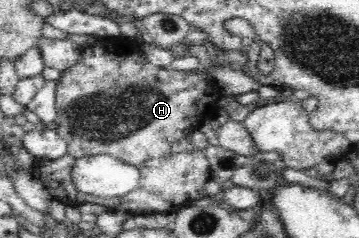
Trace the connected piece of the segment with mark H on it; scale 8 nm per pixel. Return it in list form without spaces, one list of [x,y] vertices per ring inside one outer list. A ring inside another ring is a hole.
[[[97,37],[92,44],[96,47],[82,50],[80,62],[63,72],[56,82],[56,130],[65,141],[67,150],[58,159],[39,162],[40,183],[51,193],[53,199],[62,203],[67,200],[78,205],[93,203],[105,207],[107,211],[126,211],[129,215],[136,216],[178,212],[205,195],[205,185],[211,177],[208,156],[192,145],[190,133],[194,133],[204,120],[212,120],[216,116],[215,106],[221,93],[214,71],[244,72],[250,63],[248,52],[232,48],[211,49],[207,64],[199,64],[197,68],[188,71],[178,71],[150,63],[139,49],[123,55],[112,53],[110,49],[102,47],[106,42],[108,39],[105,37]],[[94,155],[105,155],[134,166],[139,171],[138,187],[126,195],[112,198],[100,198],[82,192],[72,180],[72,171],[80,159]]]

